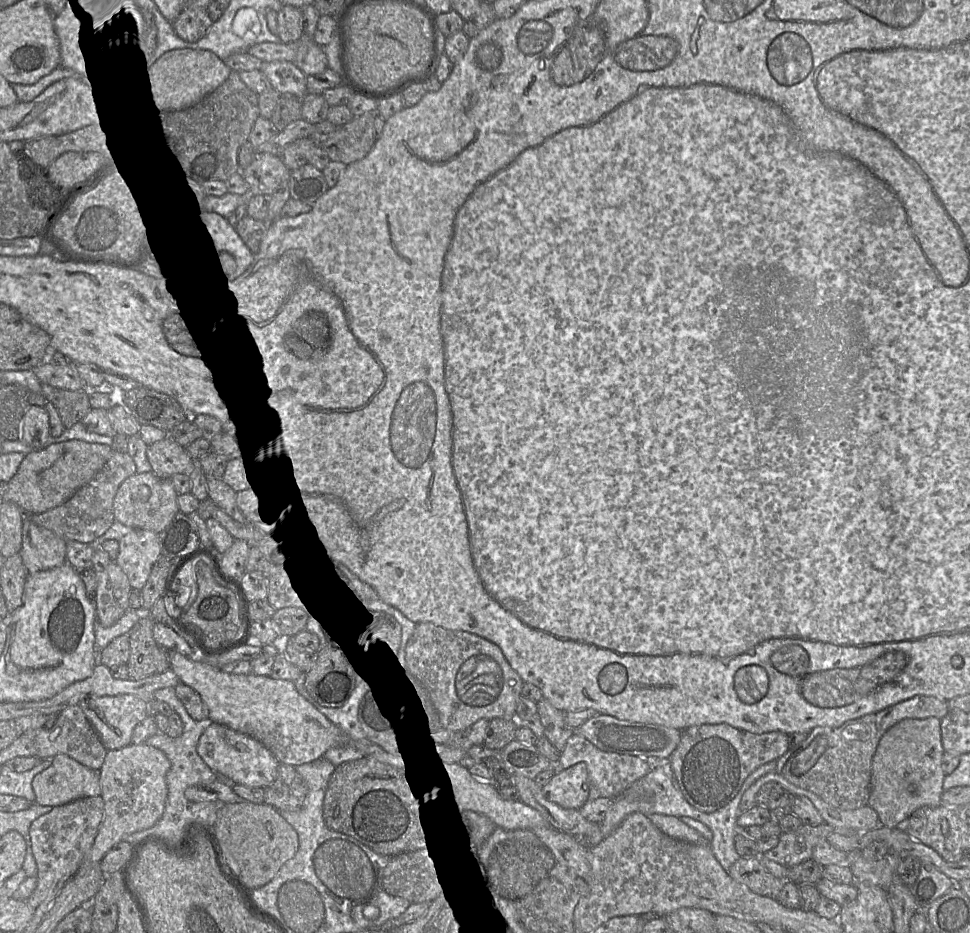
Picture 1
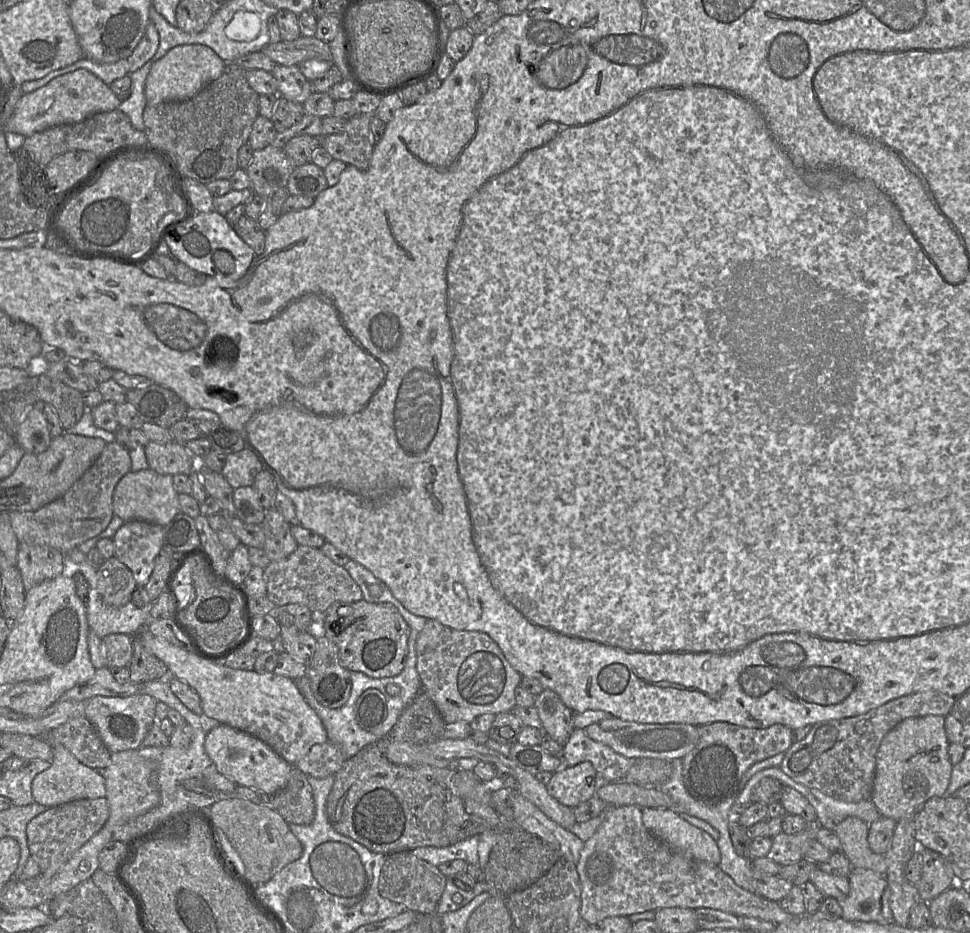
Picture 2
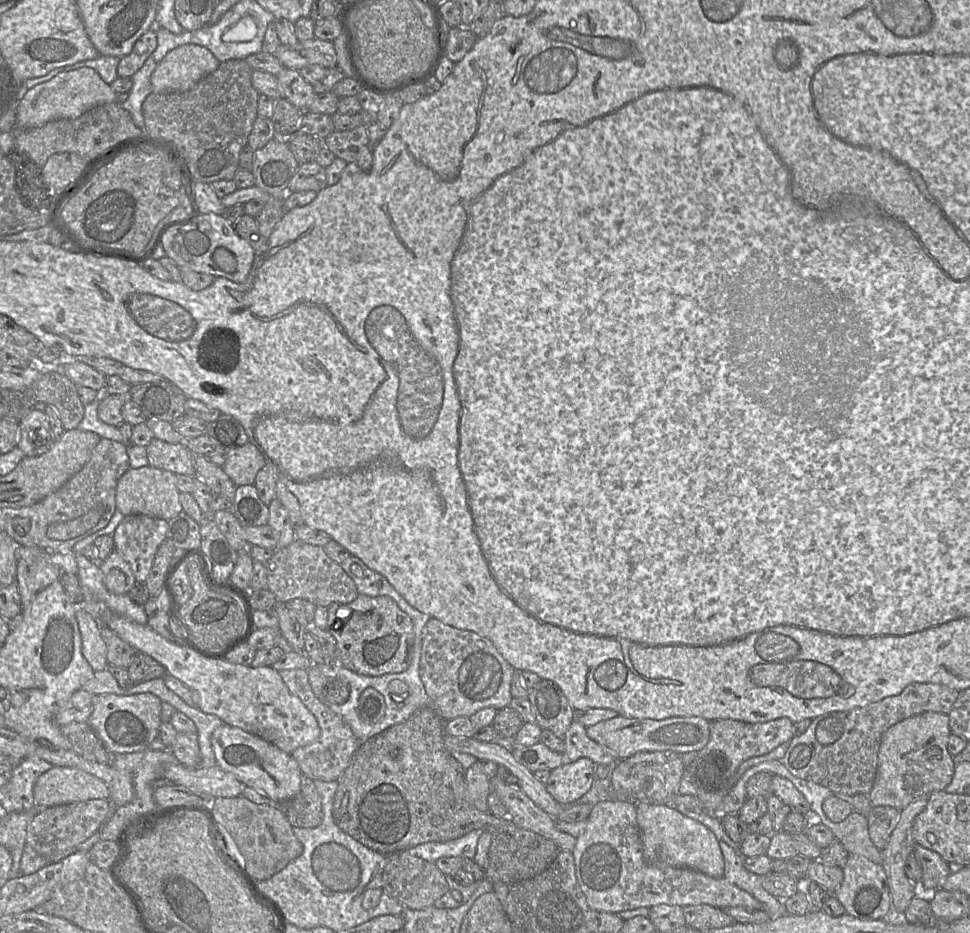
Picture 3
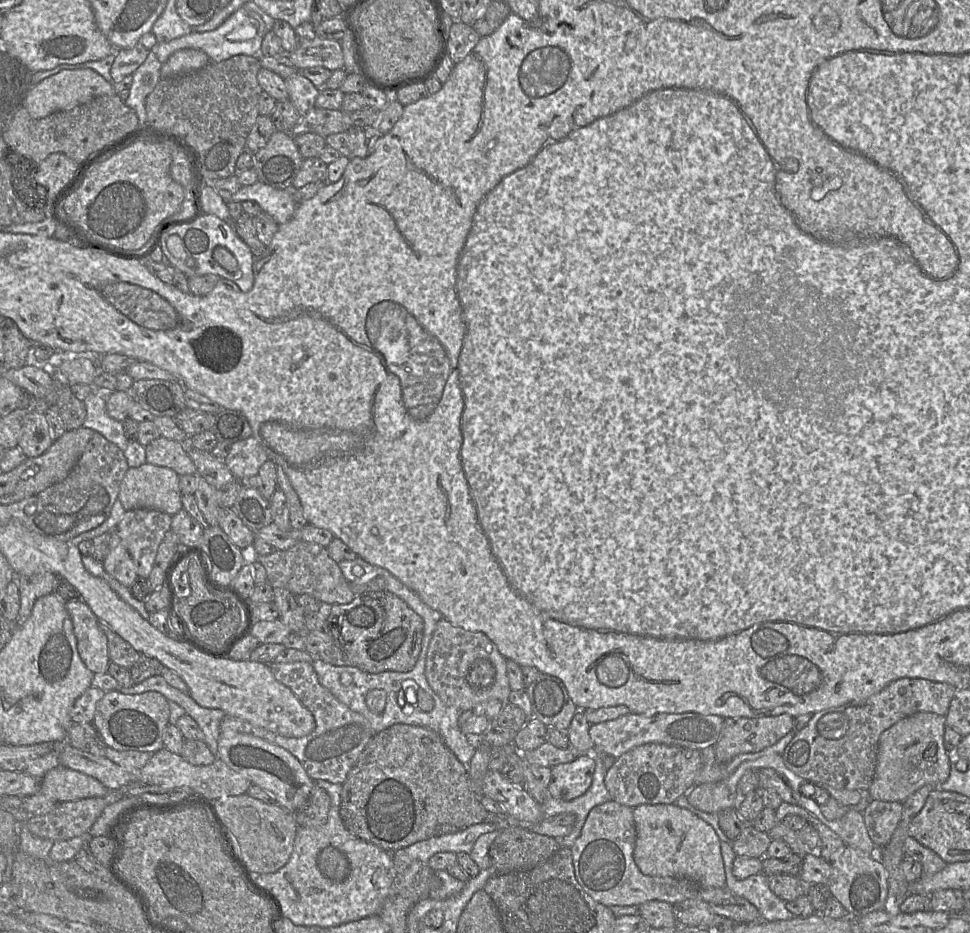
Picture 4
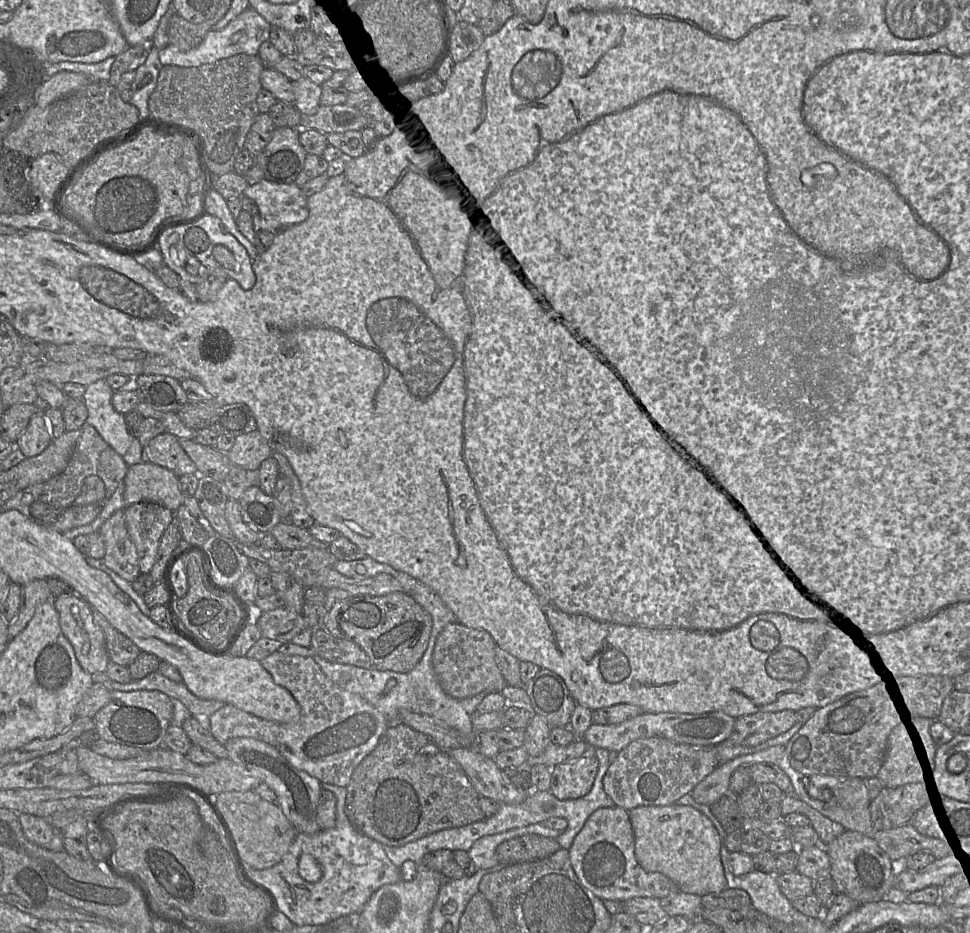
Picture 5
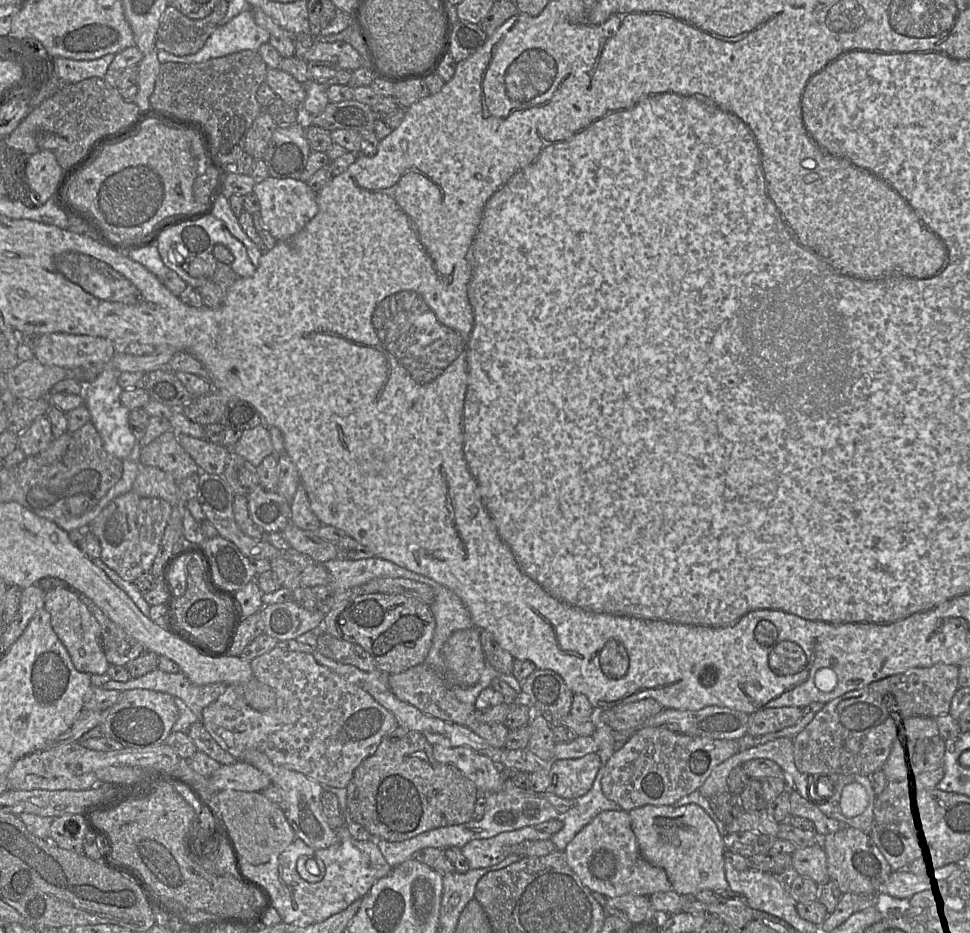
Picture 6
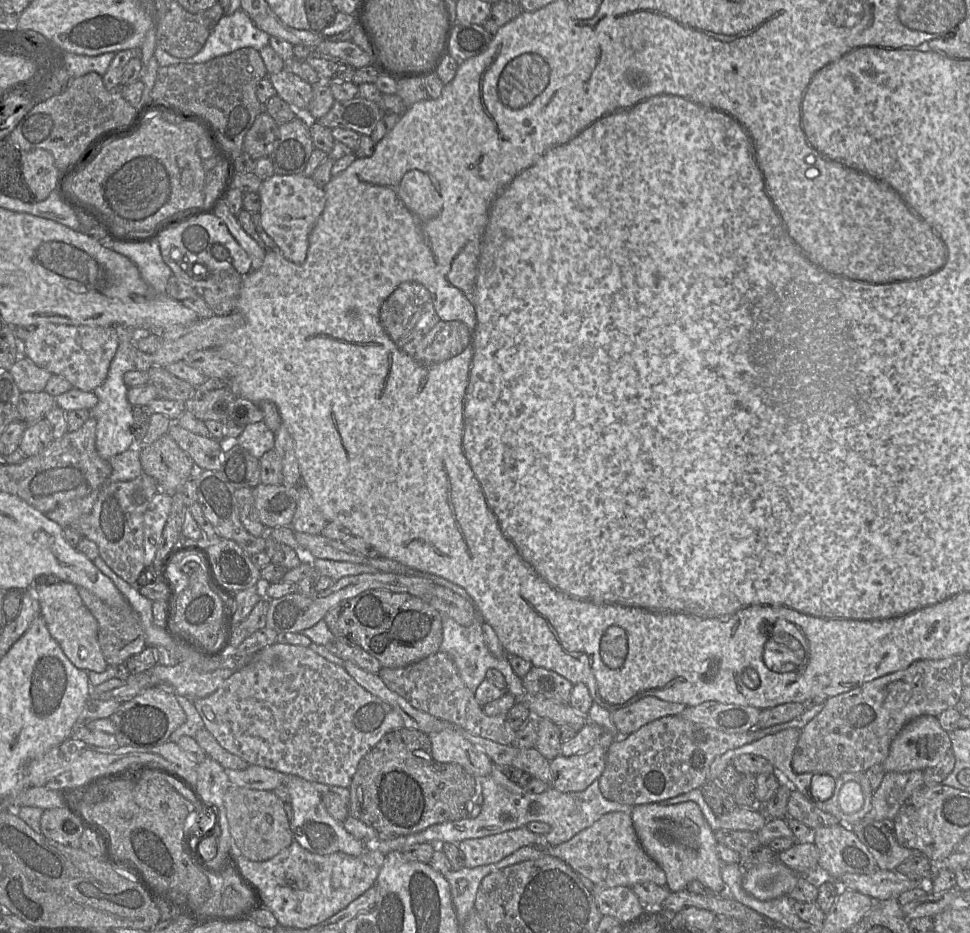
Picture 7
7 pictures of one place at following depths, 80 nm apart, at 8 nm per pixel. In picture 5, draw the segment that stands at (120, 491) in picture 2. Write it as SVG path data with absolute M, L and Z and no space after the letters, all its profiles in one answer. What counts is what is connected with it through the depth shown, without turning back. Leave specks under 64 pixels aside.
M141 462L130 466L123 482L127 506L151 502L175 512L183 504L179 477L159 465Z

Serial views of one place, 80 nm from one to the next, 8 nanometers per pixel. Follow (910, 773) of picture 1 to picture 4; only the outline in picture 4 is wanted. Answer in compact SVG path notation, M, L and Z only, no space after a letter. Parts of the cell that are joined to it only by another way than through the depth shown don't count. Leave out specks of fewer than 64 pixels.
M916 712L905 717L885 730L878 743L877 765L869 795L873 800L886 802L904 802L920 787L931 784L938 786L947 780L950 774L950 761L944 746L946 718L931 712Z

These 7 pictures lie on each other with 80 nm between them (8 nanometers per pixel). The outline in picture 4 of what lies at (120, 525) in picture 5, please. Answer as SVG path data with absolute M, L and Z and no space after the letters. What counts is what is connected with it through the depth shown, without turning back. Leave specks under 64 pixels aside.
M116 530L110 533L108 551L102 565L105 571L120 582L123 586L130 588L138 578L136 566L123 546Z

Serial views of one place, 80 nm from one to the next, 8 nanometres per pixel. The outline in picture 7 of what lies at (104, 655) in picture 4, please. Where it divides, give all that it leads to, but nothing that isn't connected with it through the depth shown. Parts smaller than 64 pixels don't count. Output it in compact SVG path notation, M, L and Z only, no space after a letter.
M68 582L32 587L38 595L40 615L46 623L50 635L60 645L68 660L78 669L97 673L104 672L108 664L98 642L98 623L79 597L77 587Z

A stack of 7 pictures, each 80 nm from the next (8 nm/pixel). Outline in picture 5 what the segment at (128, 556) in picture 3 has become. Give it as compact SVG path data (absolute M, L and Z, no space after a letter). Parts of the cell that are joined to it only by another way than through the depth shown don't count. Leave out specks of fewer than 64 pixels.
M139 502L125 508L125 525L136 547L142 574L151 571L160 539L173 518L174 512L151 502Z

